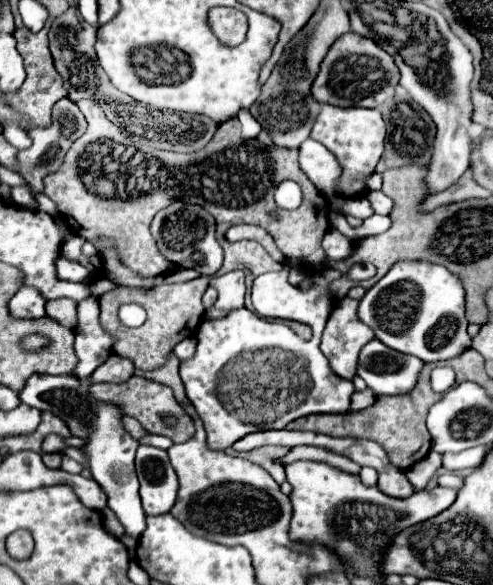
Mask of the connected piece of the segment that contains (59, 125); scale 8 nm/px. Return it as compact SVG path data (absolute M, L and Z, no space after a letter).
M60 99L54 109L52 109L52 125L42 129L42 127L30 127L26 133L32 139L32 145L28 149L20 149L16 155L16 173L22 175L34 191L42 191L42 179L48 173L54 173L56 169L60 169L60 165L64 163L64 155L68 153L68 149L72 147L72 143L86 131L86 119L80 113L78 105L72 103L70 99Z

